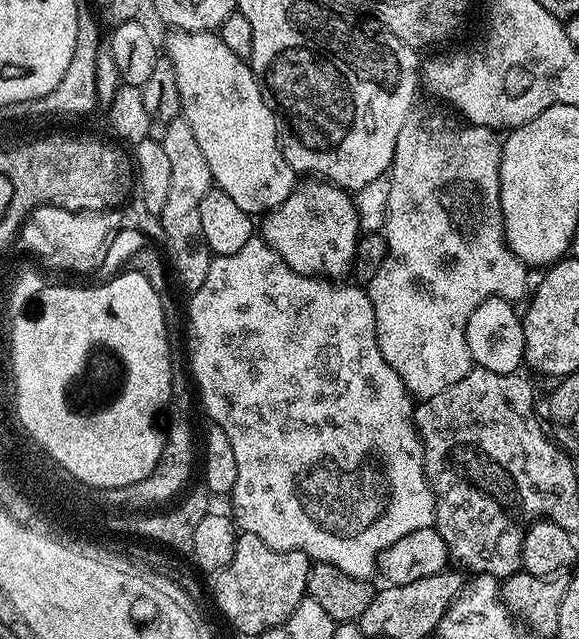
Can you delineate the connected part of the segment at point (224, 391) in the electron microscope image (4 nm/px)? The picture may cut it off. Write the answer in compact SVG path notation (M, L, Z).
M260 236L249 238L247 244L243 244L243 248L239 248L239 252L216 255L211 268L207 268L207 280L203 280L201 287L188 295L189 320L187 316L187 326L189 322L189 332L187 328L187 366L190 371L193 369L193 378L197 381L197 390L201 393L201 402L205 405L206 412L209 413L210 419L208 421L212 425L223 428L223 432L227 432L227 440L231 440L231 449L235 452L236 475L235 488L231 495L231 501L233 501L231 514L235 519L236 525L244 533L259 536L259 540L263 540L263 544L267 544L271 548L275 548L276 550L298 550L307 555L313 562L335 564L335 568L343 568L343 572L347 572L347 576L369 580L374 577L372 574L376 575L378 573L379 559L382 552L387 548L391 548L391 544L395 544L395 540L403 540L403 536L407 536L411 532L419 532L419 528L427 528L434 525L437 517L437 496L433 493L429 478L425 475L425 450L421 446L421 438L417 435L417 425L413 423L415 399L403 384L399 372L395 372L395 368L391 368L391 364L387 364L387 360L383 360L383 352L379 352L379 340L375 332L375 308L371 304L368 293L360 285L352 284L353 286L344 286L345 284L341 280L330 280L312 274L295 272L285 263L283 256L279 256L279 252L275 248L268 246L264 238Z

